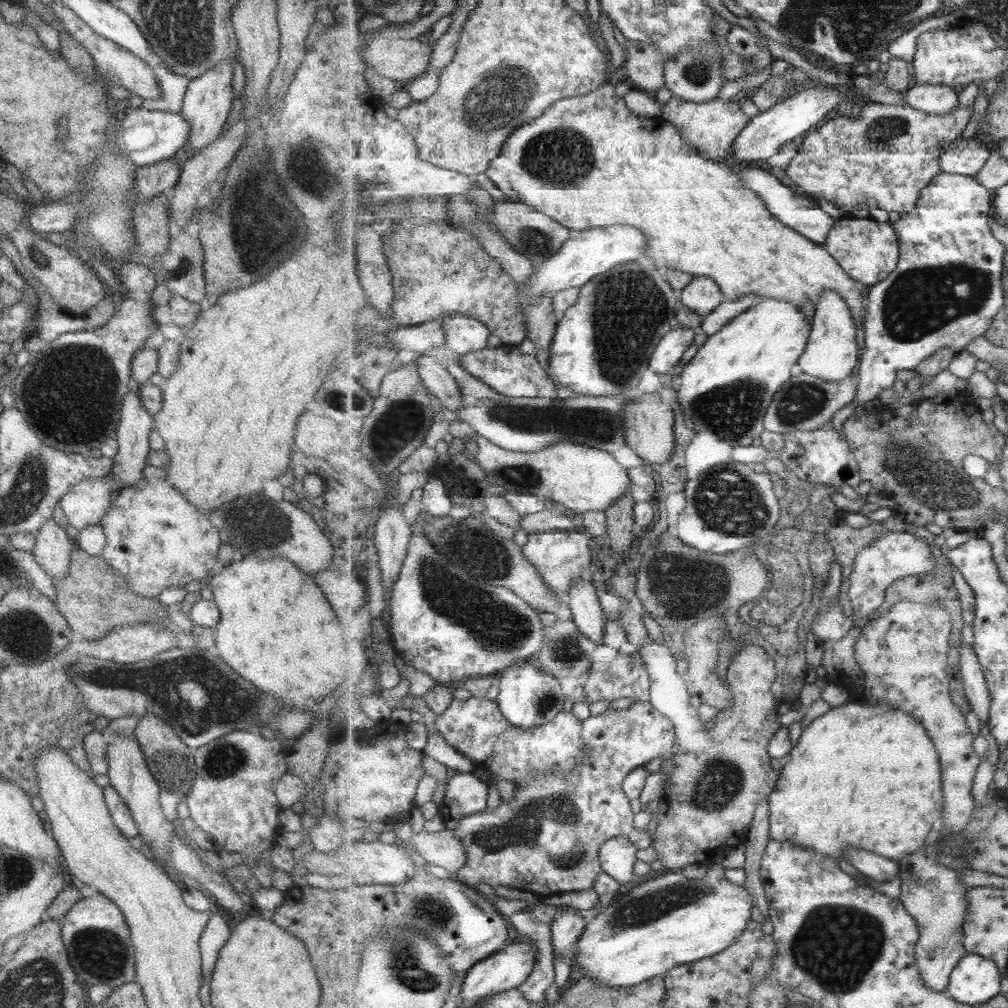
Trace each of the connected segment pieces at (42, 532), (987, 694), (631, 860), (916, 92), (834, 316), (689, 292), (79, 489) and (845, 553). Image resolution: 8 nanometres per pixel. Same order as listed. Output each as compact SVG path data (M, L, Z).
M52 518L45 520L35 535L36 541L30 552L35 562L45 569L52 581L65 577L75 547L74 540Z
M963 643L961 645L961 671L965 684L967 698L972 710L982 723L989 723L991 718L992 693L988 680L979 662L974 647Z
M619 836L604 843L600 861L604 872L619 884L631 884L635 880L633 868L639 859L637 846L625 836Z
M915 84L906 92L907 103L929 114L945 115L959 105L959 96L951 87L934 84Z
M827 289L821 295L821 302L815 306L812 323L812 334L808 348L799 360L802 373L813 375L828 382L840 382L841 379L853 375L855 366L860 364L862 349L857 342L857 325L849 305L841 294L833 289Z
M699 276L694 277L693 282L682 290L679 303L705 318L725 300L725 293L713 277Z
M111 473L81 480L73 485L61 499L59 505L68 523L77 530L99 524L110 507L111 490L119 489L119 481Z
M841 524L827 532L830 537L830 543L833 545L836 554L836 563L840 566L841 580L837 593L837 602L841 602L845 616L850 617L853 614L850 602L849 586L851 586L851 575L853 566L861 549L877 541L879 536L889 532L886 527L874 528L867 525L865 527L851 528L848 524Z

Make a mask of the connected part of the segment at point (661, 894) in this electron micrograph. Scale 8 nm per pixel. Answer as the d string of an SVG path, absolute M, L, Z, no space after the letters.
M720 860L711 863L701 880L691 880L683 874L666 874L632 888L612 901L585 926L576 945L576 964L584 969L582 977L589 977L605 986L635 987L655 977L665 977L677 965L696 963L727 951L747 930L752 919L753 896L747 887L731 884L725 876Z

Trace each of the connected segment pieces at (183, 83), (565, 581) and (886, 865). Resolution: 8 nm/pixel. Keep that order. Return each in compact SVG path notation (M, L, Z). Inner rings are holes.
M167 70L157 78L161 96L157 100L142 99L141 107L147 110L179 113L188 81L186 77Z
M580 530L545 531L528 535L528 540L522 549L529 562L543 575L551 591L561 599L561 602L567 603L570 598L569 589L573 587L573 583L577 583L577 579L588 577L596 542L588 533Z
M846 848L845 858L857 871L877 882L894 880L901 872L899 862L857 848Z

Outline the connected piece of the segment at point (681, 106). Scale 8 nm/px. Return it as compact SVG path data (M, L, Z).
M673 96L662 105L661 118L676 125L685 140L693 145L693 149L699 155L719 161L730 155L729 150L733 148L737 137L751 122L751 118L743 112L741 105L718 97L709 102L690 103L688 100Z

